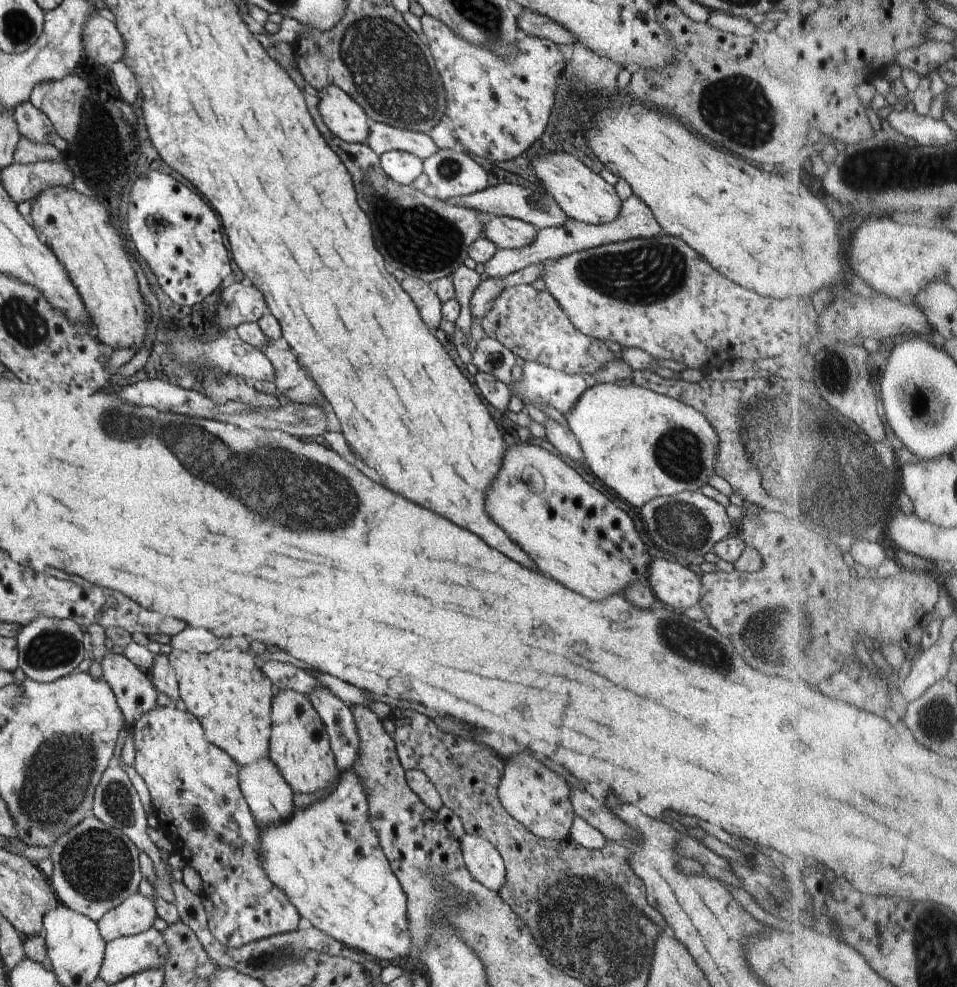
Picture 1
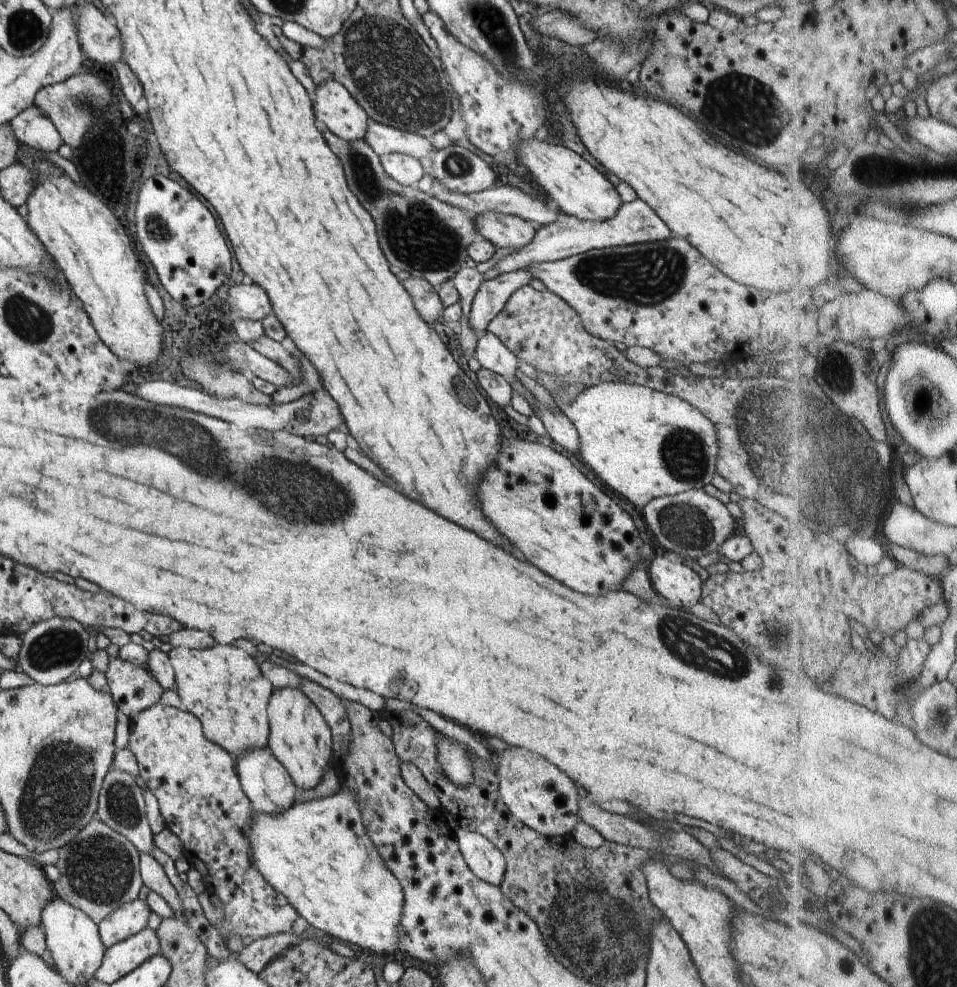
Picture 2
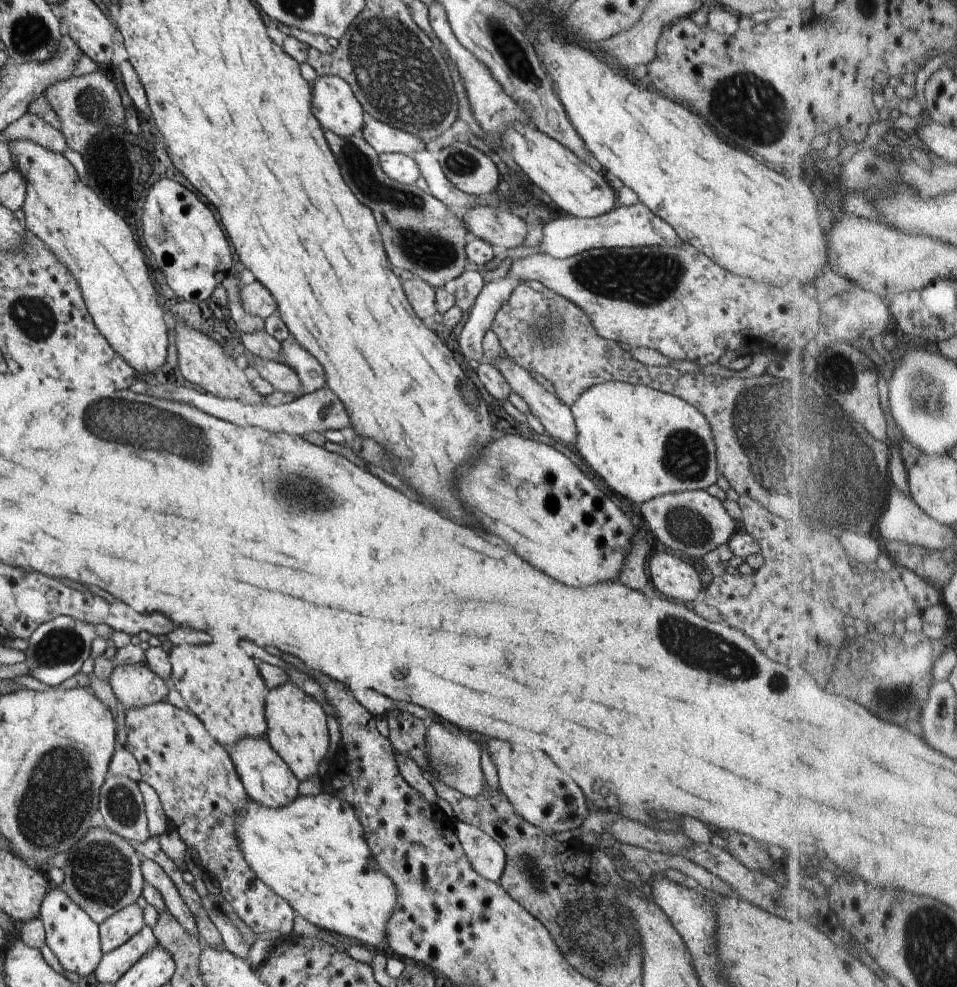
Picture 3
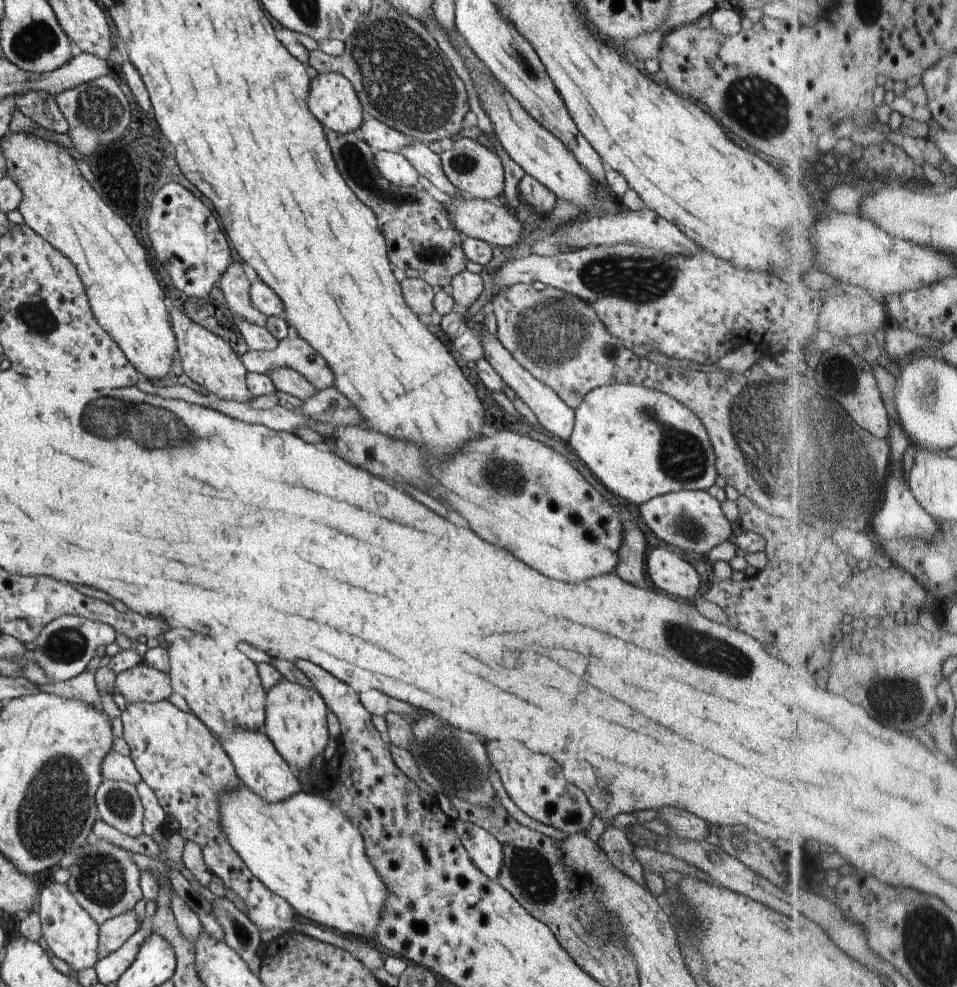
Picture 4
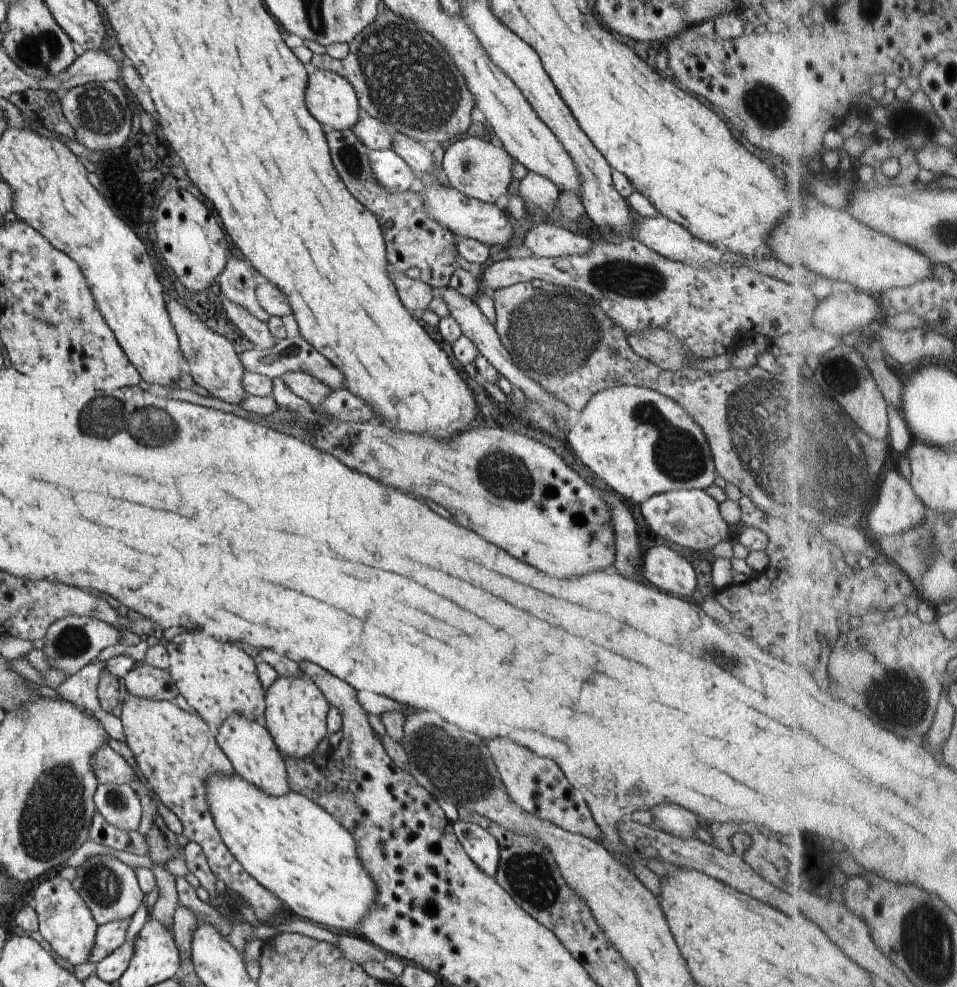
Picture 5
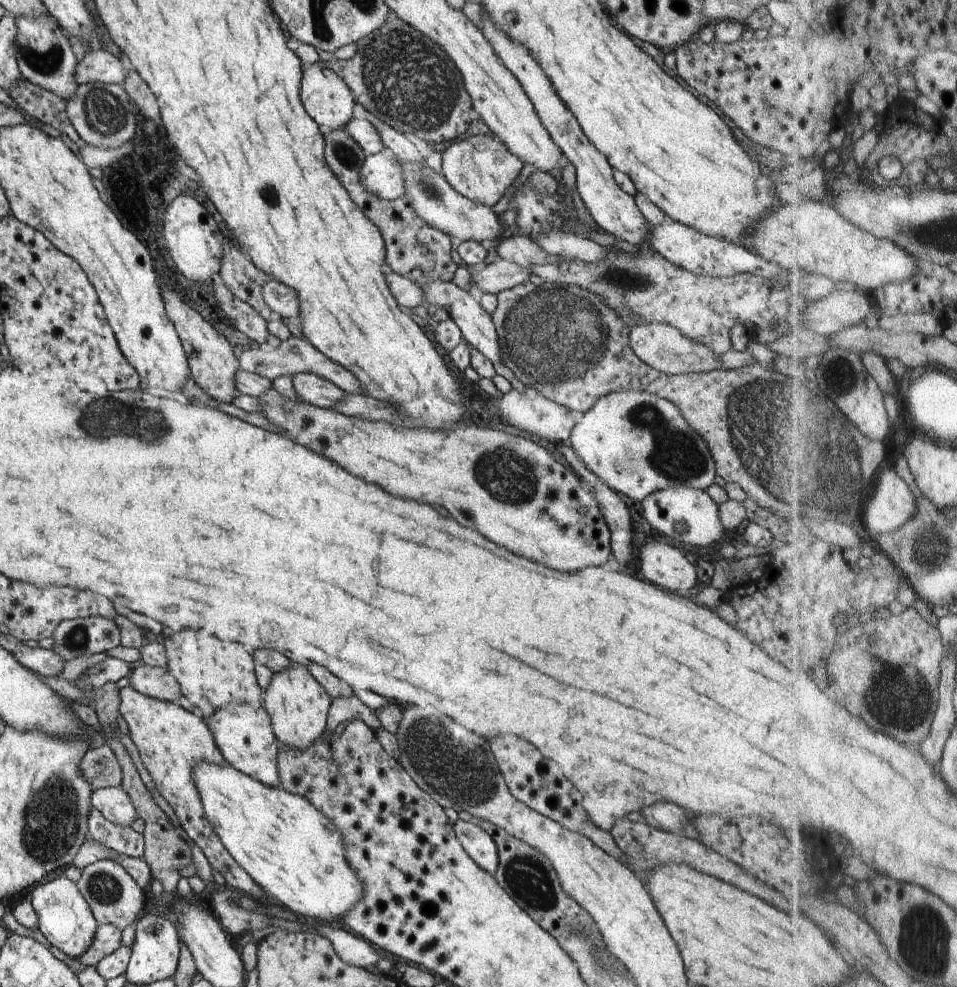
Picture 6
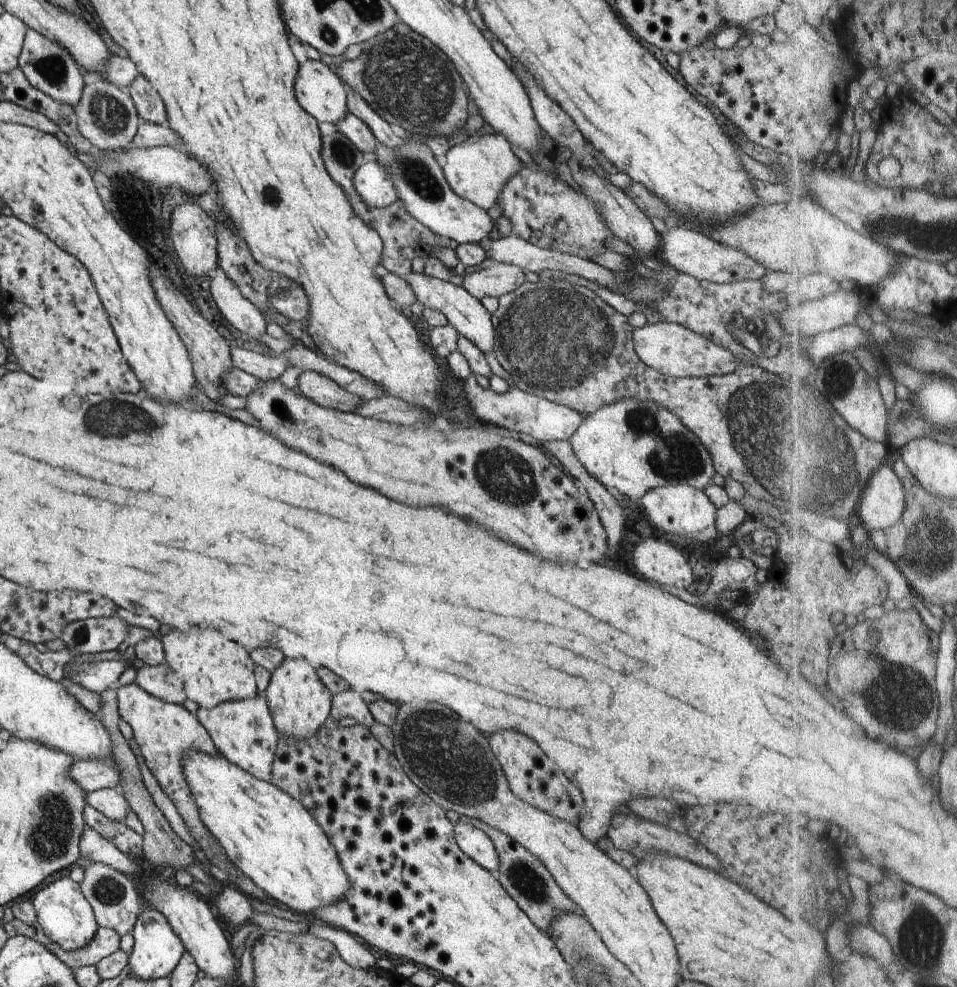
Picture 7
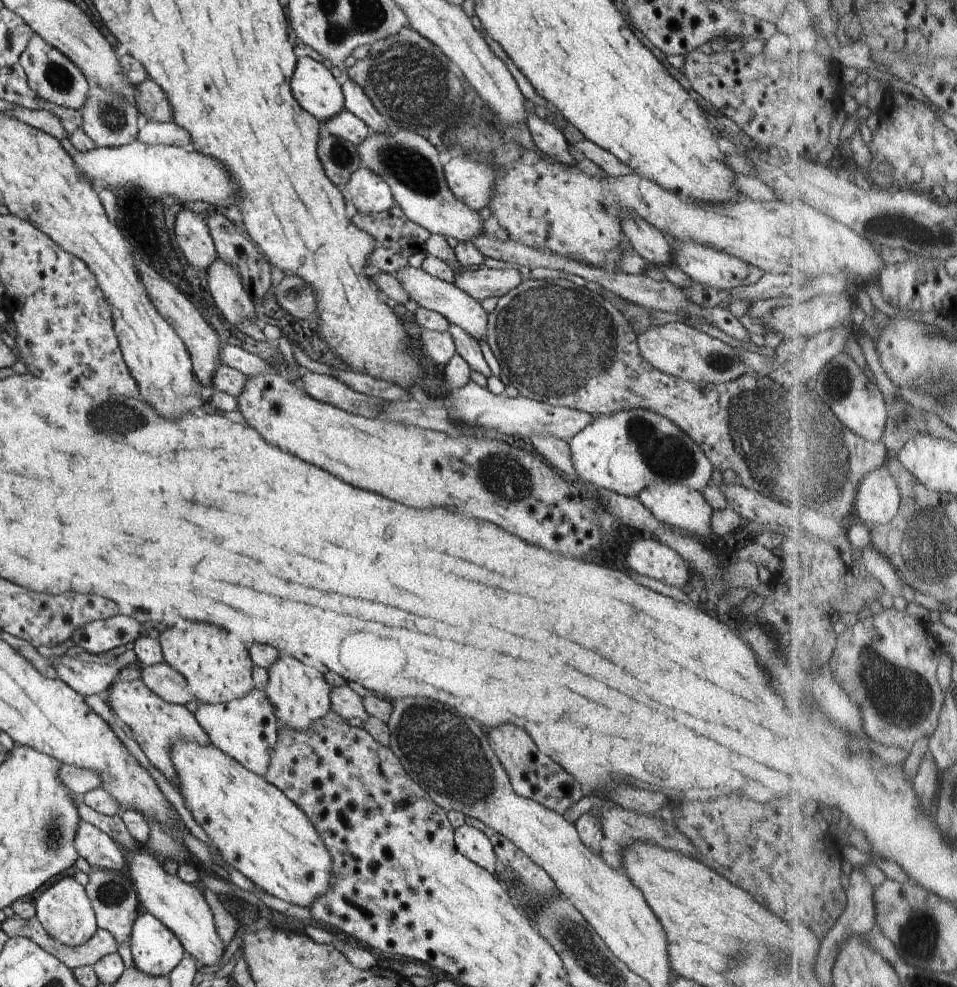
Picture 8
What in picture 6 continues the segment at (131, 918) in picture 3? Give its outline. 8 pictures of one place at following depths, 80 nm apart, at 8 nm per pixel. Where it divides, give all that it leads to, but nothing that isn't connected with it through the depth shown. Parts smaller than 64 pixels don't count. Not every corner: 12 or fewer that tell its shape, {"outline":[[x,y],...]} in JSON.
{"outline":[[98,925],[92,945],[78,958],[96,967],[122,946],[122,930]]}

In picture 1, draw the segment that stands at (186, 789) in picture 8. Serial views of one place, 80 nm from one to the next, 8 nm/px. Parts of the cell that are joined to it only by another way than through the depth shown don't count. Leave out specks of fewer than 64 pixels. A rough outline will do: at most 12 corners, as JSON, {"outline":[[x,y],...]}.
{"outline":[[354,770],[259,828],[301,918],[387,964],[407,897]]}

